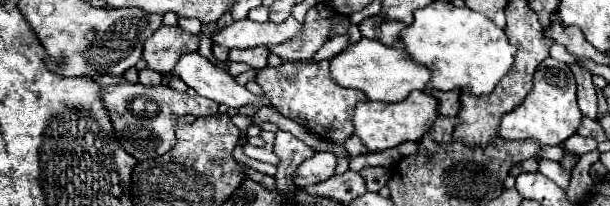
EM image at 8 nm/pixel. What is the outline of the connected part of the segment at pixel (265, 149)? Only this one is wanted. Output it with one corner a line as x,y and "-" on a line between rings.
269,131
269,141
263,147
253,147
249,143
243,143
243,151
245,151
247,157
253,157
253,159
259,159
259,161
277,165
279,163
279,157
273,153
273,139
275,139
275,135

